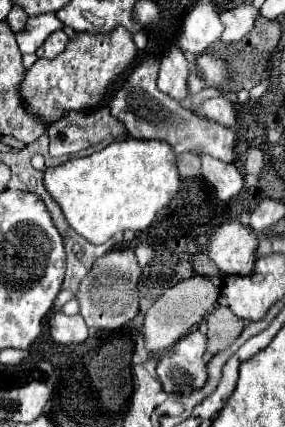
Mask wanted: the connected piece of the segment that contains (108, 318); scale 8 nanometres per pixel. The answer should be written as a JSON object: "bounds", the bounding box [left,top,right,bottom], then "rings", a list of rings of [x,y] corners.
{"bounds":[77,247,141,331],"rings":[[[131,247],[111,249],[101,257],[97,257],[89,273],[83,277],[77,291],[77,301],[81,305],[81,315],[85,323],[89,327],[107,329],[107,331],[113,331],[131,323],[139,311],[139,291],[137,291],[139,277],[141,277],[141,267],[137,265],[137,259]]]}

